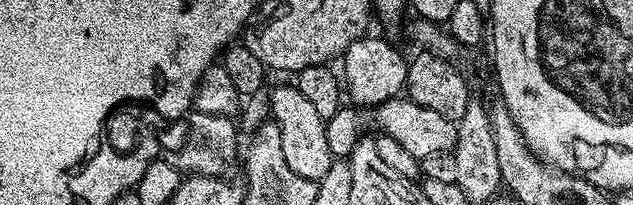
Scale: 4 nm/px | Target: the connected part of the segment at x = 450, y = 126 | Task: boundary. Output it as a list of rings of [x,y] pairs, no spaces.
[[[399,97],[371,108],[343,105],[332,118],[326,120],[326,136],[331,156],[348,156],[358,139],[367,134],[366,127],[370,126],[378,127],[374,129],[394,138],[406,152],[412,153],[412,157],[419,160],[431,157],[433,154],[453,152],[456,145],[458,124],[455,120],[440,117],[440,113],[435,113],[432,109],[424,109],[424,105],[416,105],[416,101],[408,97]]]

